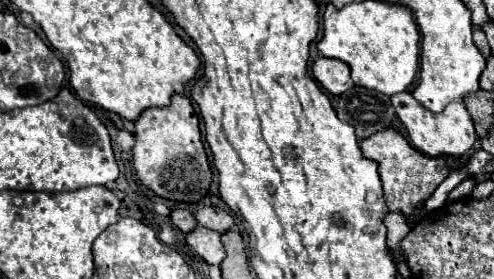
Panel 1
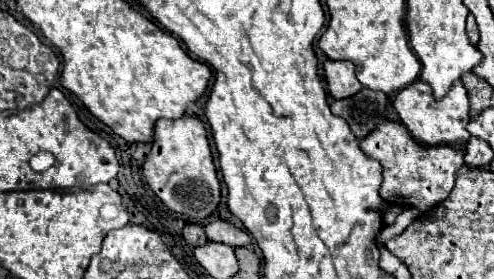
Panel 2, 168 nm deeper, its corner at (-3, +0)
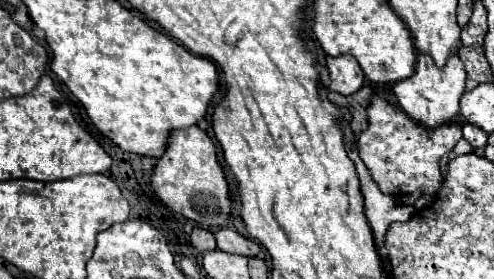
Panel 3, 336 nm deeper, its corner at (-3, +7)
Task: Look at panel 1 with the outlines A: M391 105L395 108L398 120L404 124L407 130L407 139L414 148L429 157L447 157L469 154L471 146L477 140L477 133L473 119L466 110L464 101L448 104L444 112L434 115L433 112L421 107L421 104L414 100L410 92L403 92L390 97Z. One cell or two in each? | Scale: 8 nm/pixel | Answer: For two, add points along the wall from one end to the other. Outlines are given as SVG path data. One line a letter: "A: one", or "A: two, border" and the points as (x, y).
A: one

